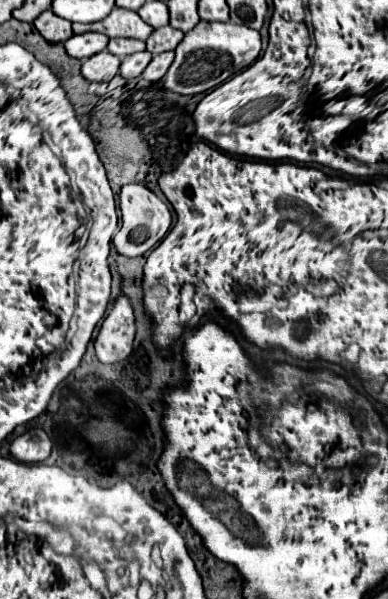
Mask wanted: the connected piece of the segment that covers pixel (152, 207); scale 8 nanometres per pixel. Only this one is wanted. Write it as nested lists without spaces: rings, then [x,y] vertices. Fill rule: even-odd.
[[[126,184],[120,190],[120,208],[122,208],[122,228],[114,236],[114,246],[122,256],[140,256],[146,250],[154,248],[168,232],[172,224],[172,214],[168,206],[146,186]]]

